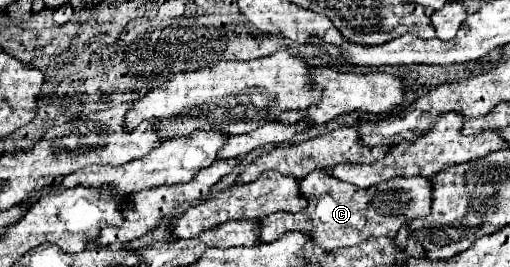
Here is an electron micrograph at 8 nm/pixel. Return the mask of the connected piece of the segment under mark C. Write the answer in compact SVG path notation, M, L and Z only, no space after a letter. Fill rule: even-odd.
M315 169L299 183L299 193L307 199L307 207L299 213L273 213L259 219L259 241L273 243L285 231L303 231L313 245L333 251L359 245L369 237L395 237L407 219L423 217L431 209L431 181L425 177L395 177L377 187L359 189Z

